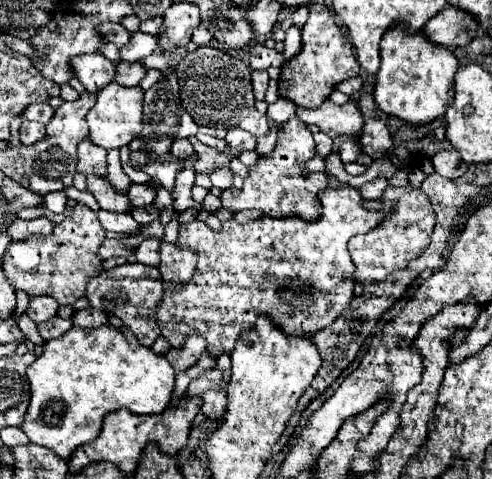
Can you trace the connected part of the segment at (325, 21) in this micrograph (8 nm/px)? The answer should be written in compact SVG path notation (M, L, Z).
M314 2L308 6L310 16L302 26L302 50L296 58L288 60L282 66L282 76L278 80L280 96L292 100L294 104L316 108L320 106L334 90L334 86L346 78L354 78L360 74L360 66L354 58L352 44L342 32L342 26L334 20L330 8L322 2Z

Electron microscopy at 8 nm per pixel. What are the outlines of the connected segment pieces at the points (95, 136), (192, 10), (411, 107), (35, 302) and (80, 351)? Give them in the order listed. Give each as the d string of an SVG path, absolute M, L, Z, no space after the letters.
M110 82L106 88L102 88L102 92L98 92L96 104L92 106L92 110L86 116L88 126L90 126L90 140L106 150L122 148L124 144L130 144L144 128L142 96L144 96L144 90L140 86L126 88L116 82Z
M174 2L164 12L164 26L158 32L158 44L166 50L190 42L190 30L200 24L200 8L190 2Z
M396 22L380 42L380 70L376 74L374 102L408 124L426 124L444 116L454 96L454 74L460 66L450 48L430 42L424 30L408 32L404 22Z
M36 296L36 298L30 298L30 306L26 310L26 314L36 322L46 322L50 318L54 318L58 314L58 302L50 296Z
M102 324L100 328L70 328L60 338L44 342L42 356L28 366L26 376L32 398L22 430L30 436L30 442L54 450L64 460L68 460L78 446L92 442L100 434L106 414L120 408L128 408L134 414L160 414L168 408L174 392L174 368L170 362L138 344L126 326L116 328L112 324Z

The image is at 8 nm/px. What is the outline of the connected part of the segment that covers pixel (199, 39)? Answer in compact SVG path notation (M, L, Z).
M202 24L192 32L192 42L194 42L196 46L206 46L210 40L212 40L212 36L210 36L210 32L206 30L206 26L202 26Z

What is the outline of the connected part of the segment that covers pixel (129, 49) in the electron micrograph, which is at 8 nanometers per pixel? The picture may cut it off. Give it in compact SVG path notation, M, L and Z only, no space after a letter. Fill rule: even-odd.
M134 32L132 40L120 48L120 56L122 60L142 60L148 54L152 54L152 50L156 48L156 34L146 34L146 32Z

